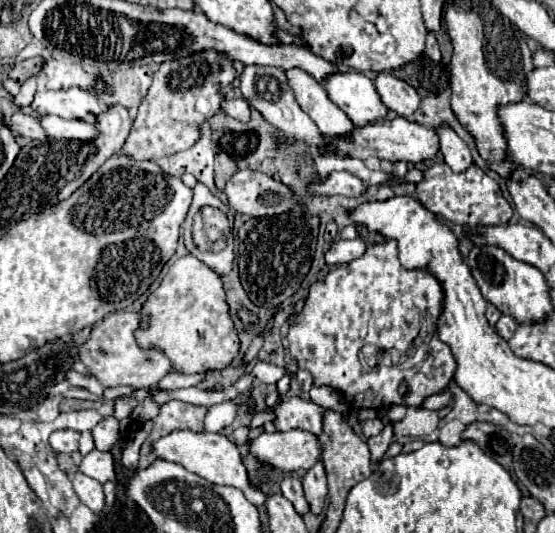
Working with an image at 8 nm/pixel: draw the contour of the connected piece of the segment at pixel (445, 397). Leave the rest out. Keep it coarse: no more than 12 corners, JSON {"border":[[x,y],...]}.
{"border":[[451,392],[425,398],[421,408],[441,410],[451,402]]}

